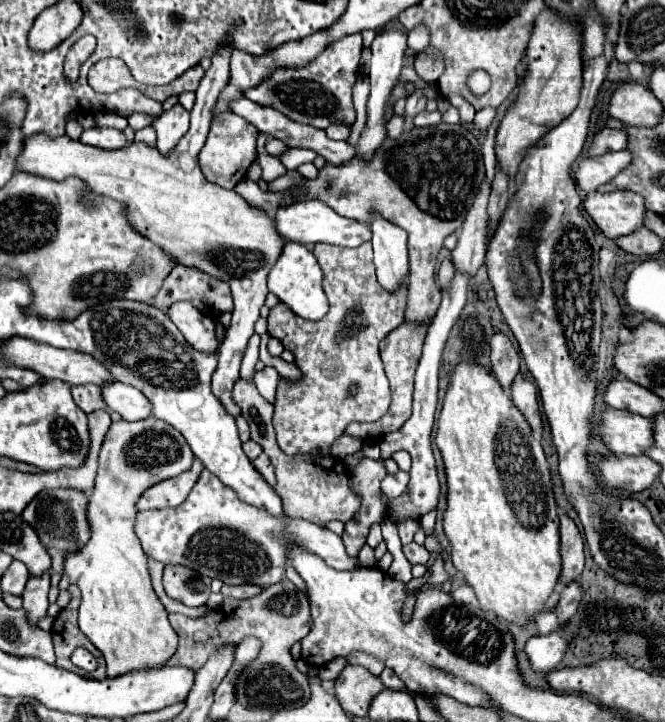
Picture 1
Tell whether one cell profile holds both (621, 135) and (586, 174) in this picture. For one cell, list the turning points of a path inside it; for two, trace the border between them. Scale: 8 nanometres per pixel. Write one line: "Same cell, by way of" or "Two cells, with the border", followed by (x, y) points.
Two cells, with the border (589, 157), (596, 157), (599, 155), (607, 154), (608, 152), (617, 152), (627, 149)

